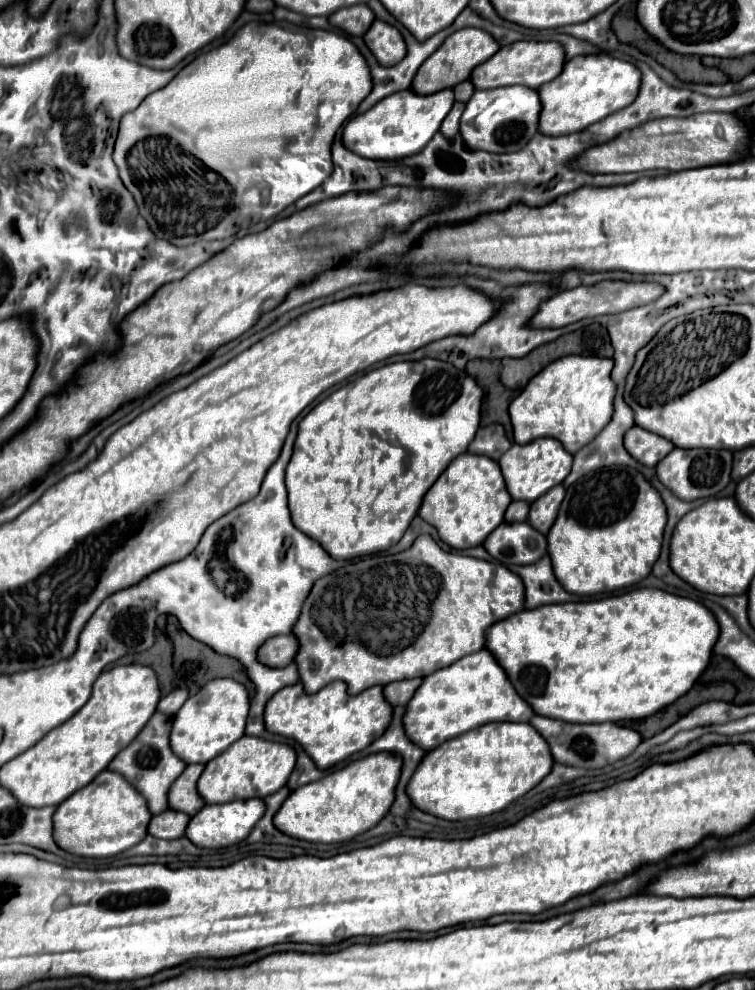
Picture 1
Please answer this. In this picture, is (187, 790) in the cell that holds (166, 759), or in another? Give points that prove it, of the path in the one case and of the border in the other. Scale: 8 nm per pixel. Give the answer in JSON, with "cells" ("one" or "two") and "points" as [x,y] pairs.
{"cells":"two","points":[[170,808],[168,800],[169,791],[188,764]]}

